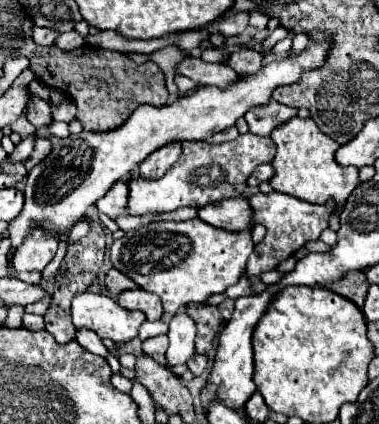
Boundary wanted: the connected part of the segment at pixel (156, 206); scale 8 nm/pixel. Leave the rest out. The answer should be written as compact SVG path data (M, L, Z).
M241 134L237 140L213 146L207 142L181 142L183 154L175 162L175 166L159 180L131 180L131 214L147 214L147 212L169 212L183 206L205 206L207 202L217 202L223 198L243 196L247 188L247 178L261 164L271 164L275 158L275 142L271 136L257 134Z

